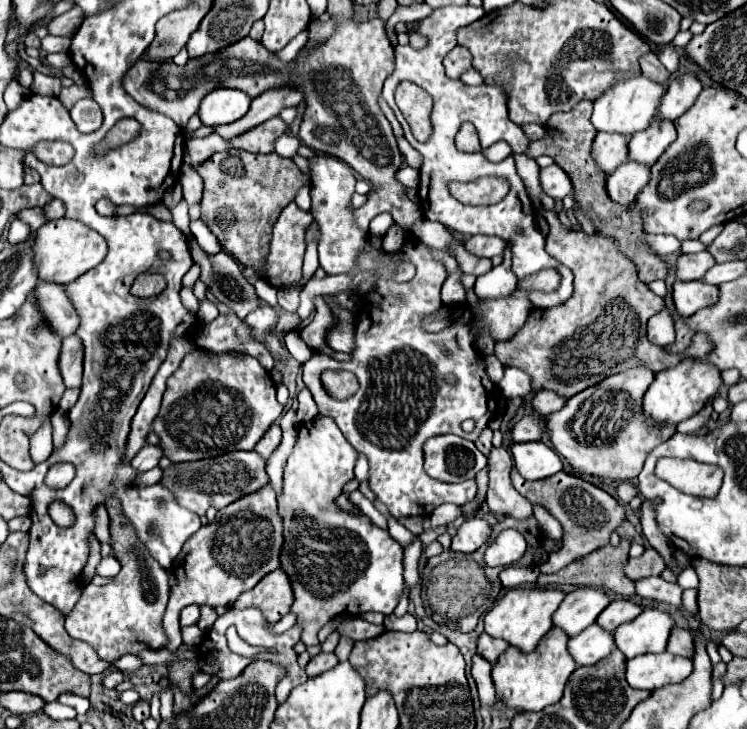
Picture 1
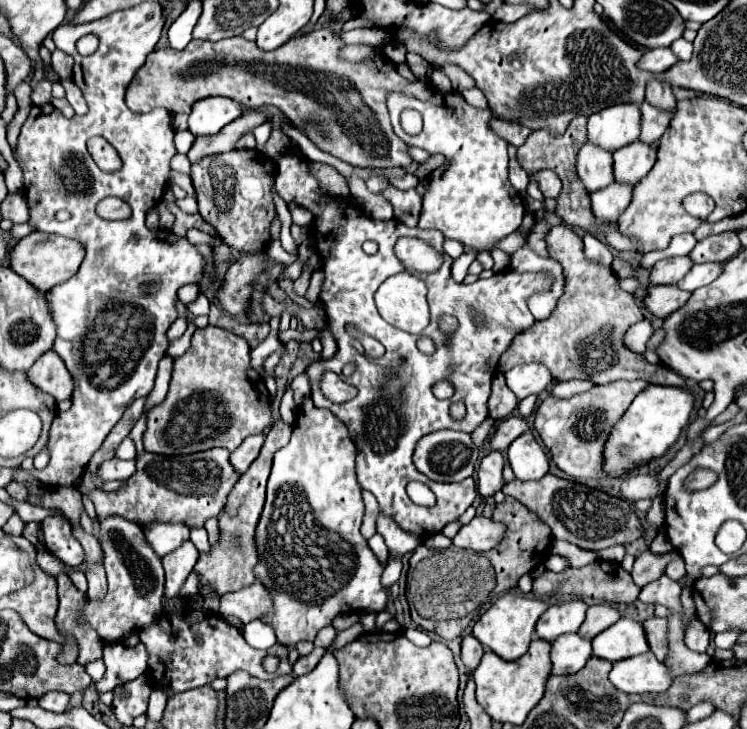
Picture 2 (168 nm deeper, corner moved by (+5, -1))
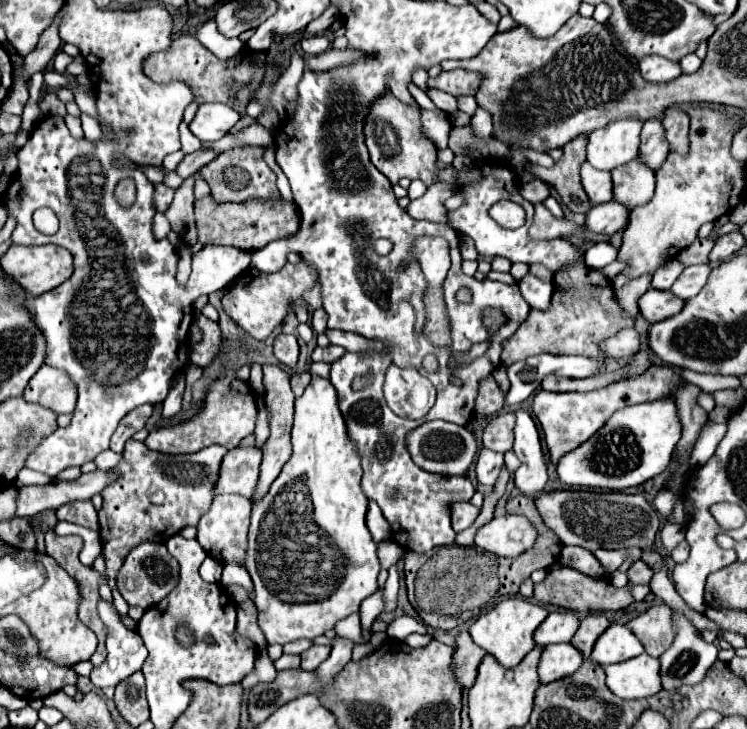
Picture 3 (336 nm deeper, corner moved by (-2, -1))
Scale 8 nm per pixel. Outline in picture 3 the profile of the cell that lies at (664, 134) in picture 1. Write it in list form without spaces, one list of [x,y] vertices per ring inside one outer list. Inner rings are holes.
[[[638,157],[628,161],[628,165],[620,165],[620,169],[614,169],[612,181],[614,201],[620,201],[628,209],[648,203],[652,199],[656,183],[654,171],[648,169]]]

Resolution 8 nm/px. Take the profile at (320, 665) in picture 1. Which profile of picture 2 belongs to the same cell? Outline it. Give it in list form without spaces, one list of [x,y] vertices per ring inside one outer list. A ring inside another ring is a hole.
[[[315,647],[309,655],[299,657],[299,659],[293,663],[293,673],[299,677],[299,675],[305,675],[305,673],[313,671],[315,665],[321,661],[323,655],[325,655],[325,649],[323,649],[323,647]]]

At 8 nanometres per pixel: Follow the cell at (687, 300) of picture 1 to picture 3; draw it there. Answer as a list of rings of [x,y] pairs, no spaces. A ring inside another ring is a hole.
[[[650,287],[640,297],[638,307],[640,307],[642,317],[646,317],[650,323],[658,323],[658,321],[664,321],[664,319],[672,317],[674,313],[678,313],[684,307],[684,301],[674,297],[674,293],[670,293],[670,291],[656,291]]]

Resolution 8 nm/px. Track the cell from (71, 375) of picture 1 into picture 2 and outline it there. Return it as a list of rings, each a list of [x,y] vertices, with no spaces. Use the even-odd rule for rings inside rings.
[[[53,351],[43,353],[33,363],[33,367],[27,373],[27,379],[37,389],[51,395],[55,401],[63,401],[71,397],[73,379],[69,377],[69,371],[65,369],[65,363],[61,361],[61,357],[57,357],[57,353]]]

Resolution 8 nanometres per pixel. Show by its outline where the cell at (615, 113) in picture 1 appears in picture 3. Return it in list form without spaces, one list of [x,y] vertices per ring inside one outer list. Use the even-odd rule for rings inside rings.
[[[636,117],[610,121],[606,127],[588,135],[588,163],[596,169],[612,171],[632,161],[640,147],[642,121]]]

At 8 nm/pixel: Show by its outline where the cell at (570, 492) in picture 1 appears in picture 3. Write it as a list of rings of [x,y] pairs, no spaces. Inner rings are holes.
[[[550,491],[540,493],[536,509],[544,523],[556,531],[564,545],[580,545],[588,551],[594,549],[624,549],[654,547],[656,531],[660,531],[660,519],[656,519],[654,507],[642,495],[626,493],[596,493],[596,491]]]

